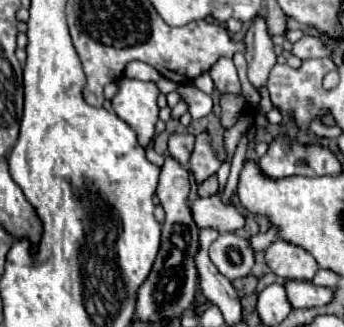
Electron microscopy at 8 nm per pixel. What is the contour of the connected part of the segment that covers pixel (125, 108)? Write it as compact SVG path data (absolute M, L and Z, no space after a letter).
M122 77L118 81L118 93L112 97L114 113L126 121L138 137L142 147L148 147L154 137L154 125L158 121L158 99L160 91L154 83Z

